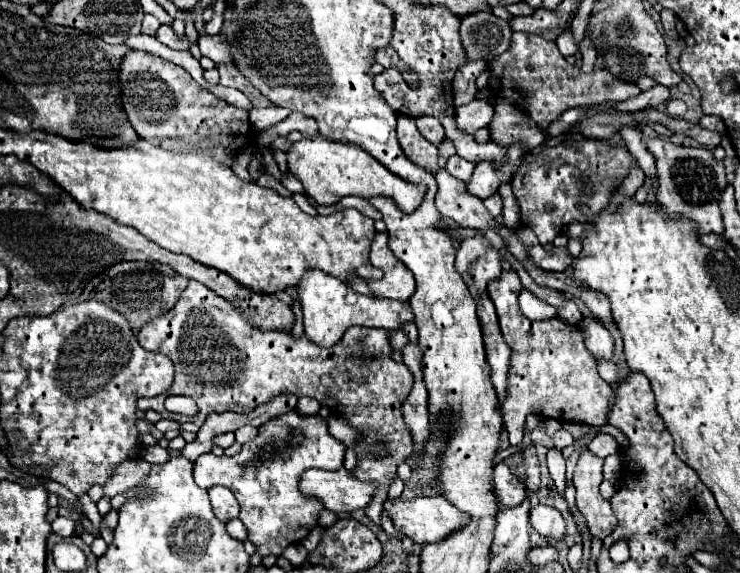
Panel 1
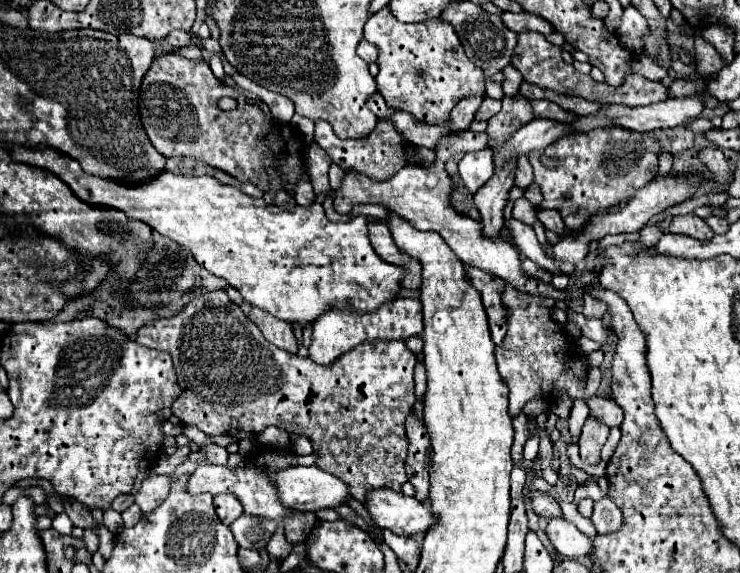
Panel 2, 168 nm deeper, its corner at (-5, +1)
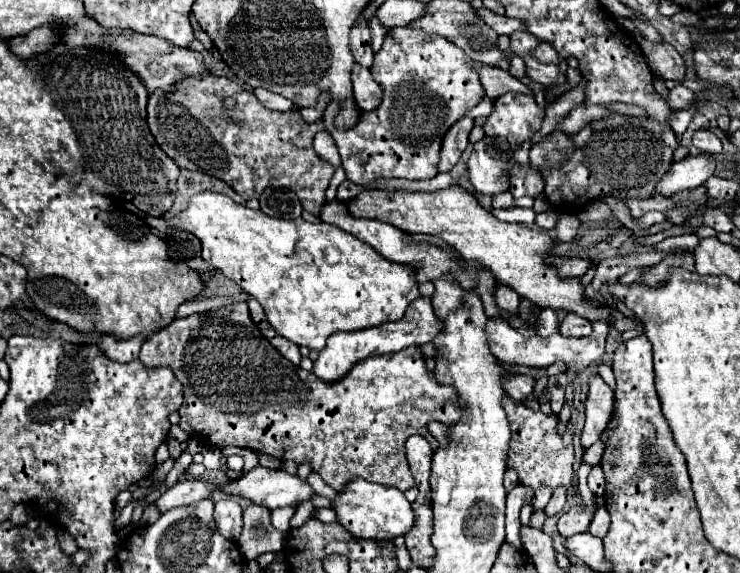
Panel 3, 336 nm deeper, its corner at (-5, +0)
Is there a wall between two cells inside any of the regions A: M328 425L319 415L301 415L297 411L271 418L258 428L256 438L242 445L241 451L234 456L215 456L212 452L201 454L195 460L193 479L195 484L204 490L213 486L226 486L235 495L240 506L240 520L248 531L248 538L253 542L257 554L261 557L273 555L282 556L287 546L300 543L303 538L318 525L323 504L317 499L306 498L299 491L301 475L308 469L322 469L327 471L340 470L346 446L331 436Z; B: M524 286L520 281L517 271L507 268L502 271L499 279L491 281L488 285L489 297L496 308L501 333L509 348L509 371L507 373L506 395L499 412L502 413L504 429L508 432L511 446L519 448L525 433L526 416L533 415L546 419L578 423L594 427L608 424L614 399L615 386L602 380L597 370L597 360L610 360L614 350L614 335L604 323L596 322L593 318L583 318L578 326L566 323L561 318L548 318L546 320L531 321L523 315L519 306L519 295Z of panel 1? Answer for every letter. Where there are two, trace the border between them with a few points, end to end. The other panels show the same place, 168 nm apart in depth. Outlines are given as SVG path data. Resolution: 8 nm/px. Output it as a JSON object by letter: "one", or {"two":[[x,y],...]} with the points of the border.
{"A":"one","B":{"two":[[576,326],[582,333],[586,349],[596,360]]}}

